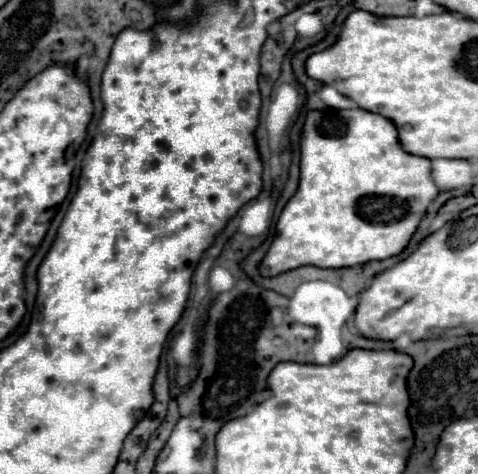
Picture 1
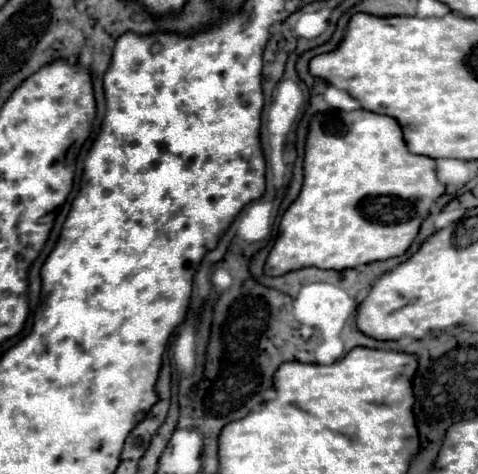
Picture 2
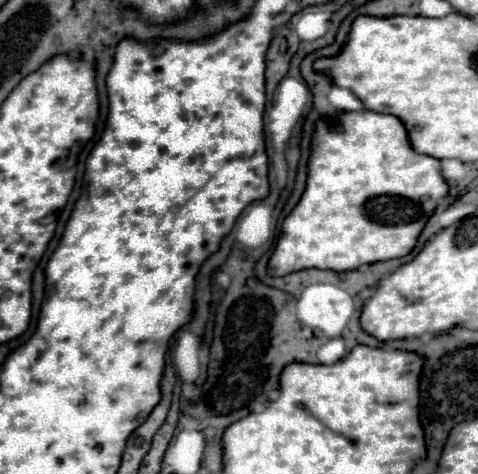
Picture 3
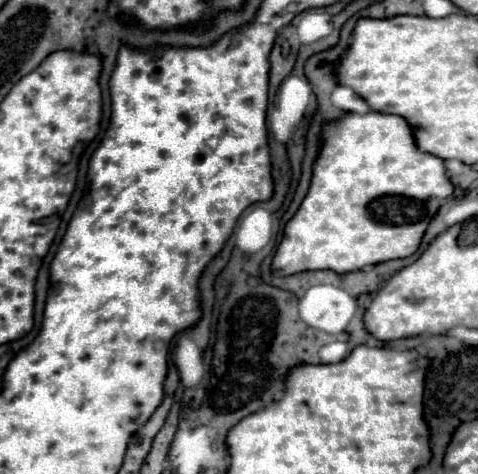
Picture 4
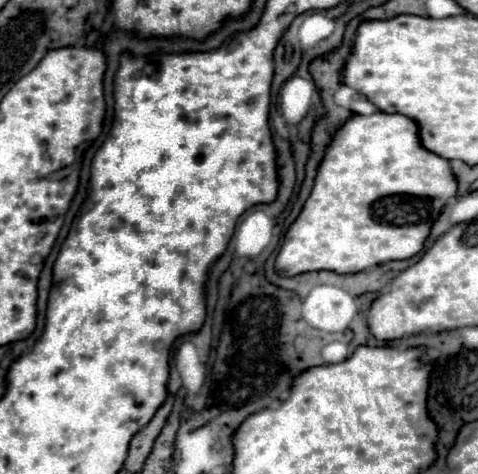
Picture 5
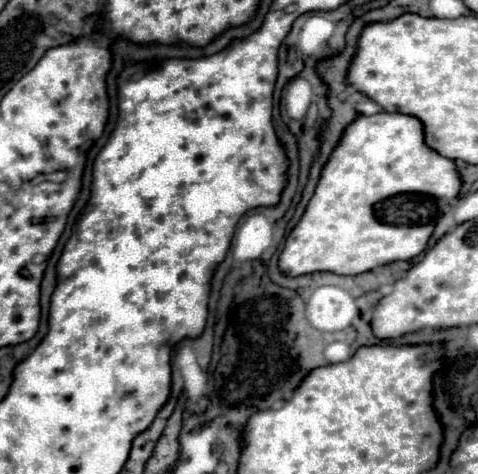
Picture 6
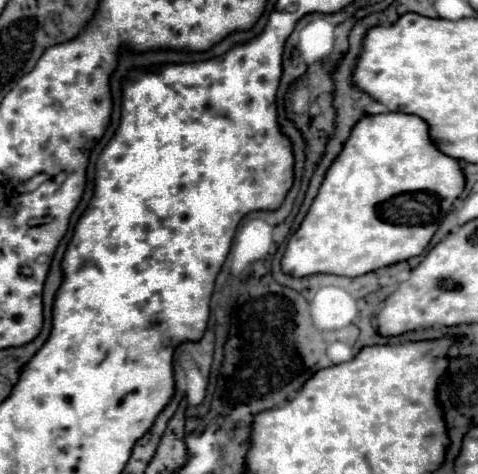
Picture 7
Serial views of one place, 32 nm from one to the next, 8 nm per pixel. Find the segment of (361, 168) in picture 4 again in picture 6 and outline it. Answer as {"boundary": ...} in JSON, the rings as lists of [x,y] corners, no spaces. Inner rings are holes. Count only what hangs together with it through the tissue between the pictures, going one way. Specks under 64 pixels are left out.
{"boundary":[[[378,112],[372,116],[356,116],[356,120],[352,120],[352,124],[348,124],[348,128],[344,130],[344,136],[340,136],[336,148],[332,150],[328,162],[322,168],[322,174],[318,178],[314,196],[310,198],[300,222],[292,228],[292,232],[286,236],[286,244],[284,250],[278,258],[278,268],[284,276],[302,276],[302,274],[310,274],[310,272],[334,272],[334,274],[344,274],[344,276],[356,276],[362,274],[366,270],[372,270],[376,266],[388,264],[388,262],[396,262],[396,260],[410,260],[414,256],[418,256],[424,248],[426,242],[434,230],[434,224],[438,222],[438,218],[448,210],[448,202],[452,198],[456,198],[460,192],[460,174],[456,172],[456,166],[452,160],[440,156],[438,152],[434,152],[432,148],[426,146],[424,142],[424,128],[422,122],[414,116],[406,116],[406,114],[388,114],[388,112]]]}

